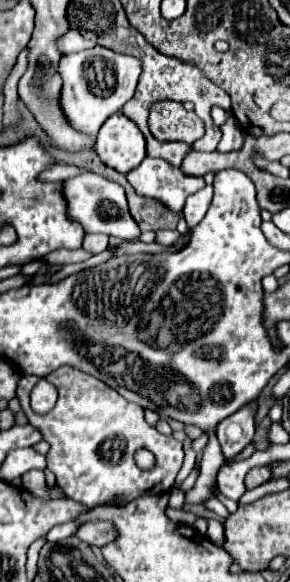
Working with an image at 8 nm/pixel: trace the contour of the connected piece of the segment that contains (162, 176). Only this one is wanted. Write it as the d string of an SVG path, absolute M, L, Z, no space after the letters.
M148 156L140 162L138 168L130 170L126 178L142 198L158 200L176 214L184 210L184 202L190 194L206 186L204 178L186 176L166 160Z

